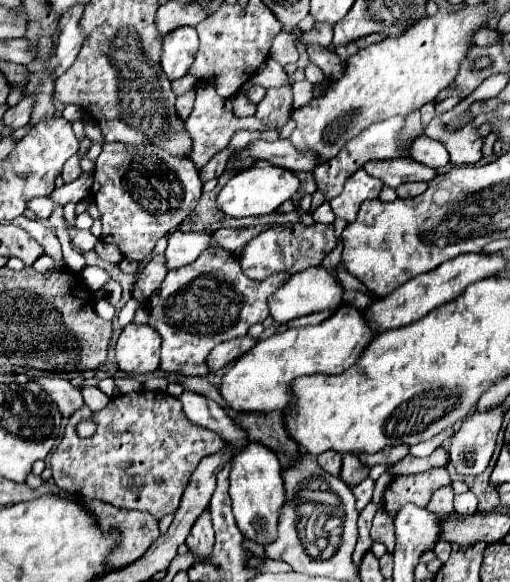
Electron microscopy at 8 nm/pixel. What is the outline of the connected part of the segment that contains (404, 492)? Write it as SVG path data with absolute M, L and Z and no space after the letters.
M431 468L415 476L397 476L385 492L383 508L391 516L395 516L397 508L407 502L413 502L417 506L427 506L431 494L445 484L451 484L447 468Z

